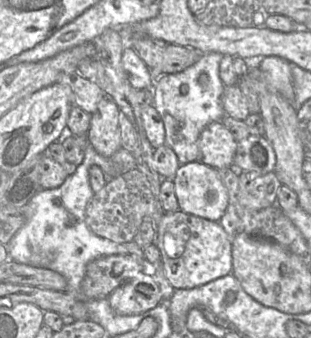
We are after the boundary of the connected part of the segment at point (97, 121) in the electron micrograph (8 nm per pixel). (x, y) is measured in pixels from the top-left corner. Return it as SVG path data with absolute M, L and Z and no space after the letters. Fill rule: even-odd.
M105 96L99 102L97 111L91 115L87 140L103 157L113 156L122 147L119 114L117 104L109 96Z

